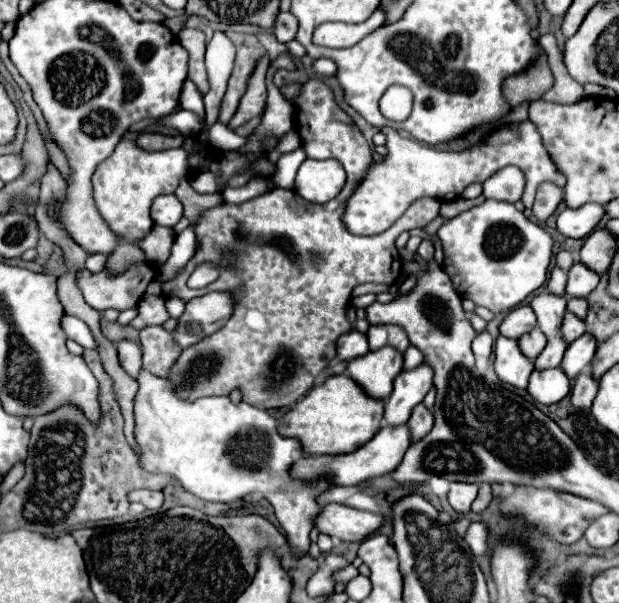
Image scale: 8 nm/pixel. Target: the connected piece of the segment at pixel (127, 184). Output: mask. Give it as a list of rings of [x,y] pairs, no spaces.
[[[121,138],[115,152],[97,164],[95,174],[91,178],[93,182],[93,200],[103,216],[103,220],[109,224],[111,232],[117,236],[117,248],[107,256],[105,260],[105,272],[109,276],[123,274],[131,264],[143,264],[145,254],[139,248],[139,242],[153,230],[153,220],[149,216],[149,208],[153,200],[161,194],[175,192],[179,180],[189,172],[187,168],[187,152],[183,148],[171,148],[161,152],[147,152],[137,146],[135,140]]]

